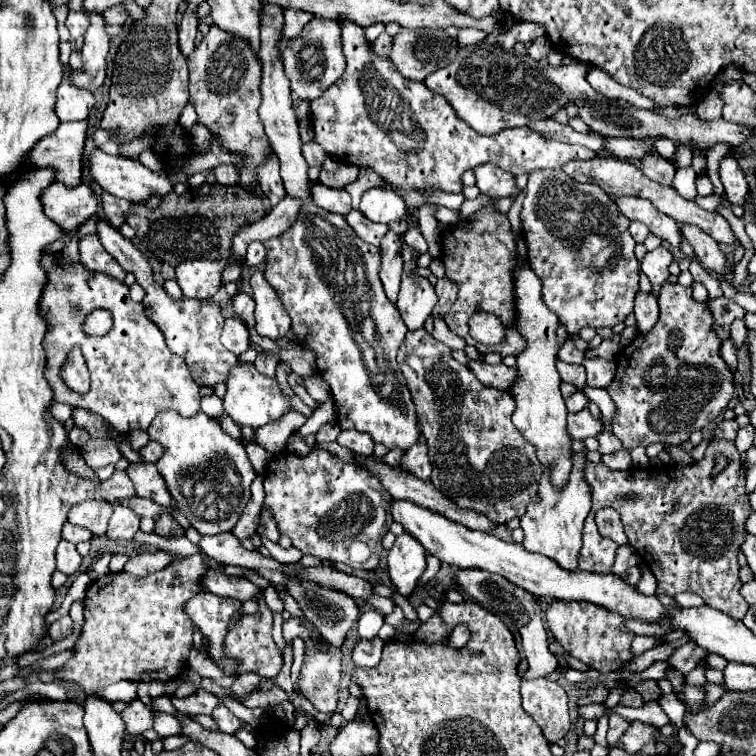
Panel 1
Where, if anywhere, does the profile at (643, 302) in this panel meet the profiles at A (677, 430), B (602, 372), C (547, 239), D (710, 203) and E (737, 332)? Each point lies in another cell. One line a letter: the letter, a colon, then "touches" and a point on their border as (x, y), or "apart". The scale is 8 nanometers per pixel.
A: touches (658, 318)
B: apart
C: touches (634, 301)
D: apart
E: apart

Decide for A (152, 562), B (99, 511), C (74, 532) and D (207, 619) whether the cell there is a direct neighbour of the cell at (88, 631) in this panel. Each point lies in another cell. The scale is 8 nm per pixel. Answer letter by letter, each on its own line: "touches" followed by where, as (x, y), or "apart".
A: touches (146, 574)
B: apart
C: apart
D: touches (187, 611)

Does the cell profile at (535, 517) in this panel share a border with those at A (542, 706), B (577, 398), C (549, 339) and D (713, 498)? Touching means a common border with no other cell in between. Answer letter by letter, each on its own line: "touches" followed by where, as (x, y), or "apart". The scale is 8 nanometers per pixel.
A: apart
B: apart
C: touches (568, 476)
D: touches (587, 513)

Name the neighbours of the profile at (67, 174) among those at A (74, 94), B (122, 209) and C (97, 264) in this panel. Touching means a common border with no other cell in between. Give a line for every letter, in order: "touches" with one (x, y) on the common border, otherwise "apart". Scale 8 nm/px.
A: touches (74, 120)
B: apart
C: apart

